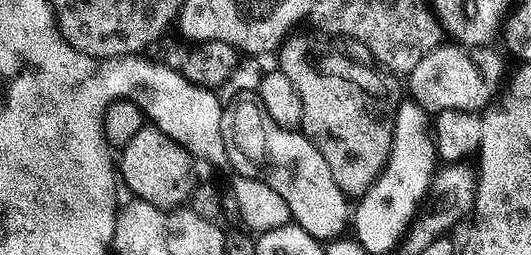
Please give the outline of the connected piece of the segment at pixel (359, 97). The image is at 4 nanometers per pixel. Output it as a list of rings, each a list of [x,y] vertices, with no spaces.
[[[303,42],[280,45],[278,69],[297,88],[303,105],[302,133],[325,156],[337,188],[348,196],[362,196],[379,178],[389,160],[395,131],[396,103],[385,91],[370,90],[379,78],[371,70],[339,54],[318,54]]]

